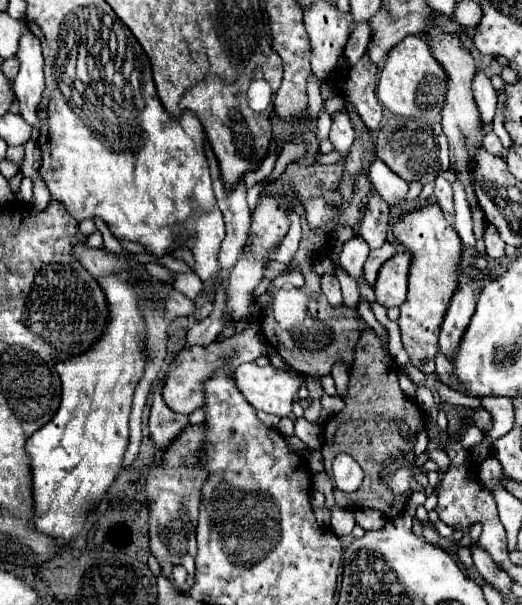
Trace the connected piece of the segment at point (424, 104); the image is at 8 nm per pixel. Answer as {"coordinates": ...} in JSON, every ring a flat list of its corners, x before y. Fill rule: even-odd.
{"coordinates":[[407,36,391,48,379,76,379,102,391,112,415,120,437,120,447,94,447,72,433,58,429,44,421,36]]}

